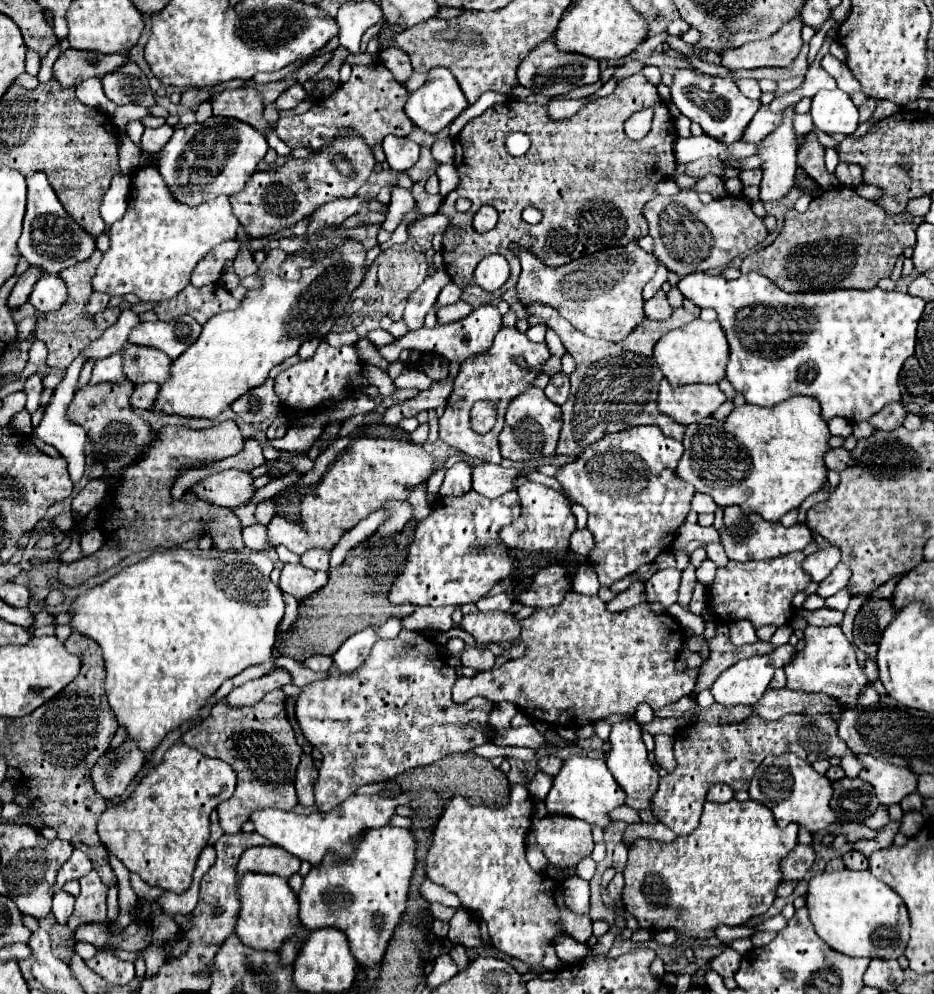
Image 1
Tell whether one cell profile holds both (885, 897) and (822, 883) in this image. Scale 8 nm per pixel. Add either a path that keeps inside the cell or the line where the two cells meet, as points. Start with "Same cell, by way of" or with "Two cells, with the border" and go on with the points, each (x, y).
Same cell, by way of (872, 894)

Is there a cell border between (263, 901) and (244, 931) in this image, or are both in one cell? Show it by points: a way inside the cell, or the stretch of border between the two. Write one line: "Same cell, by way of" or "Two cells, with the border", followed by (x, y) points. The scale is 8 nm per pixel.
Same cell, by way of (257, 918)

